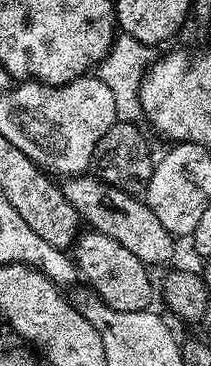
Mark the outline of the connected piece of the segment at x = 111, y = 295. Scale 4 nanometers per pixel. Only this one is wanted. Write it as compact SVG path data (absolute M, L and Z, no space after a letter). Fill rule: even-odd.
M88 229L81 232L75 240L72 251L75 263L78 266L78 274L83 280L87 279L89 288L98 294L107 307L111 307L115 313L123 311L145 311L151 306L150 298L155 298L156 287L150 284L151 268L142 263L130 249L124 247L107 234L101 234L96 230Z

